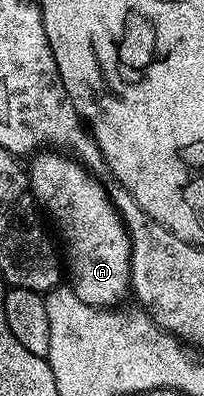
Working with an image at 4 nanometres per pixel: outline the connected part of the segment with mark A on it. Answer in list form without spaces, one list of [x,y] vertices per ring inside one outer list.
[[[60,153],[43,155],[46,156],[30,167],[30,189],[36,197],[37,204],[46,212],[47,218],[52,218],[60,226],[59,238],[62,243],[64,238],[63,246],[66,248],[66,267],[67,270],[68,267],[72,270],[71,286],[79,299],[96,305],[111,304],[108,302],[129,292],[132,277],[132,251],[122,221],[111,205],[107,190],[103,186],[99,187],[87,168],[81,167]]]

